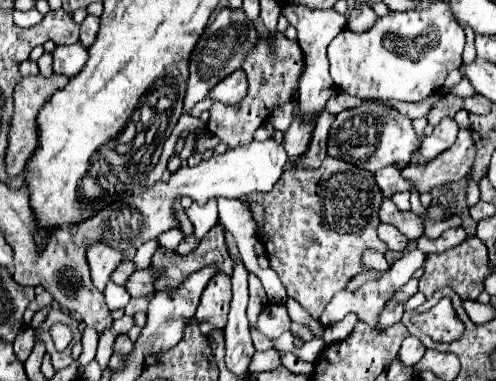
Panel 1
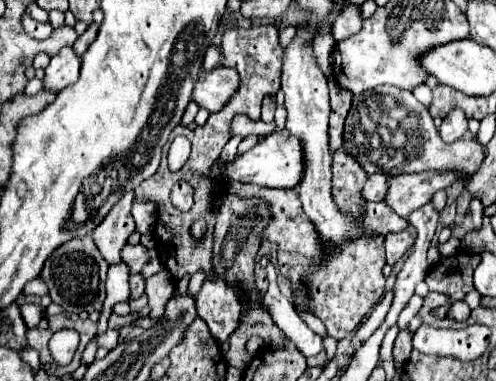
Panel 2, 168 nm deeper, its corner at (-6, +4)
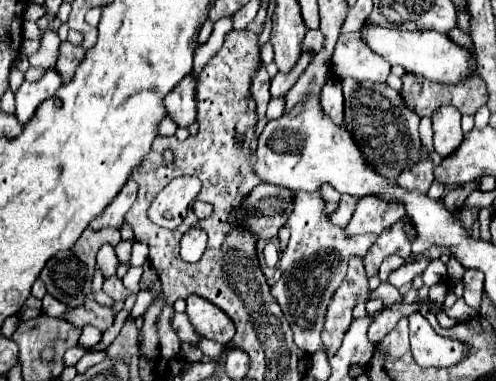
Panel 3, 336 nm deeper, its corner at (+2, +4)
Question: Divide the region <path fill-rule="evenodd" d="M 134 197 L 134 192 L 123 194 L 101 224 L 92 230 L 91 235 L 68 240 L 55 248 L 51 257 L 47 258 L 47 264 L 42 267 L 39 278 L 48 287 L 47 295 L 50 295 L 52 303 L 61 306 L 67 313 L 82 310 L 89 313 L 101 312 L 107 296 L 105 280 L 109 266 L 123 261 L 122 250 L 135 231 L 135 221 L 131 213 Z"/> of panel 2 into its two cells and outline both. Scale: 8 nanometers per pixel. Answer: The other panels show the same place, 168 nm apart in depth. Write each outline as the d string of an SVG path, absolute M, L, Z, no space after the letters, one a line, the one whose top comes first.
M127 192L111 208L101 224L91 232L92 241L109 266L122 262L122 250L135 231L131 208L135 194Z
M91 235L82 236L82 238L75 238L68 240L60 247L55 248L52 252L51 257L47 258L47 264L42 267L41 274L39 278L48 287L47 295L50 295L52 303L61 306L66 310L67 313L72 311L80 312L86 310L86 312L101 312L102 306L105 302L107 296L105 289L105 280L107 278L109 265L107 264L104 257L100 254L96 244L92 241Z

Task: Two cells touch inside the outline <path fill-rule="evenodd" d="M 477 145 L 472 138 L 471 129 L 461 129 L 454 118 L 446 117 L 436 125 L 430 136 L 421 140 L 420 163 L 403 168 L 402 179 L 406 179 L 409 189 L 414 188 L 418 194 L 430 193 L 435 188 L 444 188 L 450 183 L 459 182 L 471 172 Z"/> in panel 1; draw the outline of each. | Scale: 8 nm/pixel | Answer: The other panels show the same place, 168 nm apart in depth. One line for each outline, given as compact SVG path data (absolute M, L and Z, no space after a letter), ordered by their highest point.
M446 117L441 120L434 128L430 136L426 136L421 140L420 155L425 160L433 160L444 150L449 148L456 142L457 136L461 128L454 118Z
M461 129L449 150L444 150L433 160L421 158L417 166L403 168L402 179L406 179L409 189L414 188L418 194L430 193L435 188L459 182L471 172L477 145L471 129Z

